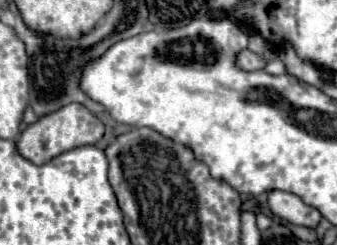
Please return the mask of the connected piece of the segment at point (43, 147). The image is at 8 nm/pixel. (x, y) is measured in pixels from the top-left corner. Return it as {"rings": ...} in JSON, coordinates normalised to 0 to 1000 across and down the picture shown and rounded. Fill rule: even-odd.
{"rings":[[[199,424],[175,457],[128,473],[128,490],[110,490],[104,506],[80,514],[74,539],[50,563],[50,612],[98,669],[134,669],[199,612],[288,588],[300,555],[306,555],[306,498],[288,473],[276,473],[246,424]]]}

